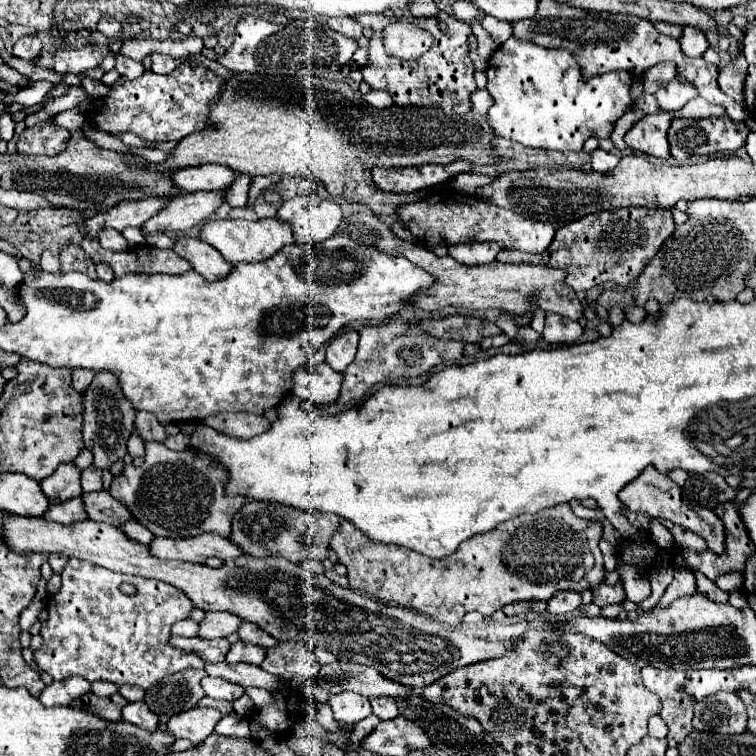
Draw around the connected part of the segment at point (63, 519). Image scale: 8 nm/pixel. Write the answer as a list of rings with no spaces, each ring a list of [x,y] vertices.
[[[80,497],[68,499],[64,503],[52,503],[50,509],[46,511],[44,519],[56,521],[56,523],[62,523],[62,525],[70,525],[70,523],[76,523],[76,521],[84,521],[86,519],[84,503],[82,503]]]

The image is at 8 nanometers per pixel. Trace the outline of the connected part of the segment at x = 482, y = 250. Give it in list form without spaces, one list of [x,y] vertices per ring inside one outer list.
[[[458,243],[448,247],[448,255],[462,265],[486,265],[496,261],[500,249],[498,243]]]

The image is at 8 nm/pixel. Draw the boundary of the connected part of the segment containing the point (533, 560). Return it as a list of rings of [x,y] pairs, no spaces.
[[[568,503],[548,507],[534,515],[520,515],[516,519],[500,523],[492,533],[476,535],[448,555],[448,559],[428,559],[416,551],[408,551],[406,547],[372,543],[360,529],[342,519],[338,533],[332,537],[330,547],[336,551],[338,561],[348,569],[350,589],[364,591],[366,595],[392,601],[400,607],[412,607],[418,613],[426,613],[428,617],[458,625],[468,611],[480,611],[482,615],[492,615],[508,603],[516,601],[548,601],[558,591],[586,591],[594,589],[604,581],[604,563],[598,541],[602,539],[602,523],[580,519],[574,515]]]

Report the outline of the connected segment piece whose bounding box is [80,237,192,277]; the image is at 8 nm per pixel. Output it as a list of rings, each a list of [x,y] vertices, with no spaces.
[[[84,239],[82,245],[84,253],[94,263],[108,263],[116,277],[122,277],[126,273],[166,273],[166,275],[180,275],[188,269],[192,269],[192,263],[176,255],[174,251],[162,251],[162,249],[150,249],[150,245],[138,245],[124,253],[118,251],[106,251],[100,247],[98,239]]]

